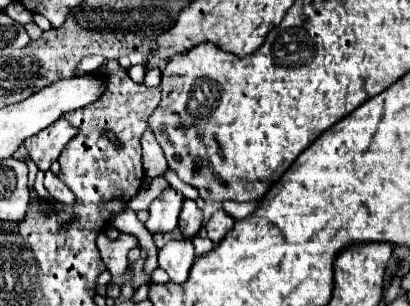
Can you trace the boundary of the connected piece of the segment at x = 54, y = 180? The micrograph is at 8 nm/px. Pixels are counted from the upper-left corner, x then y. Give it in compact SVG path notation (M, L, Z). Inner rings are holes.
M51 170L45 172L44 186L55 200L69 204L69 206L75 203L75 195Z

